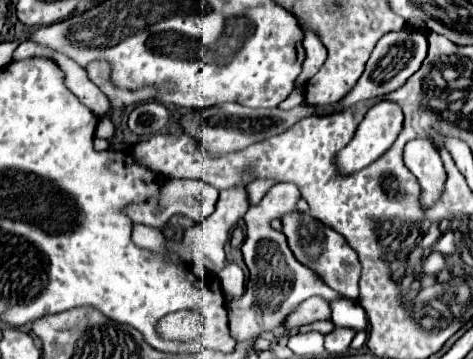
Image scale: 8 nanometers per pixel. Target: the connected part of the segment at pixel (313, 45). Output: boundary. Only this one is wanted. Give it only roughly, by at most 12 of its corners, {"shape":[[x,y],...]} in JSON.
{"shape":[[304,28],[306,60],[300,84],[320,70],[326,48],[314,30]]}

